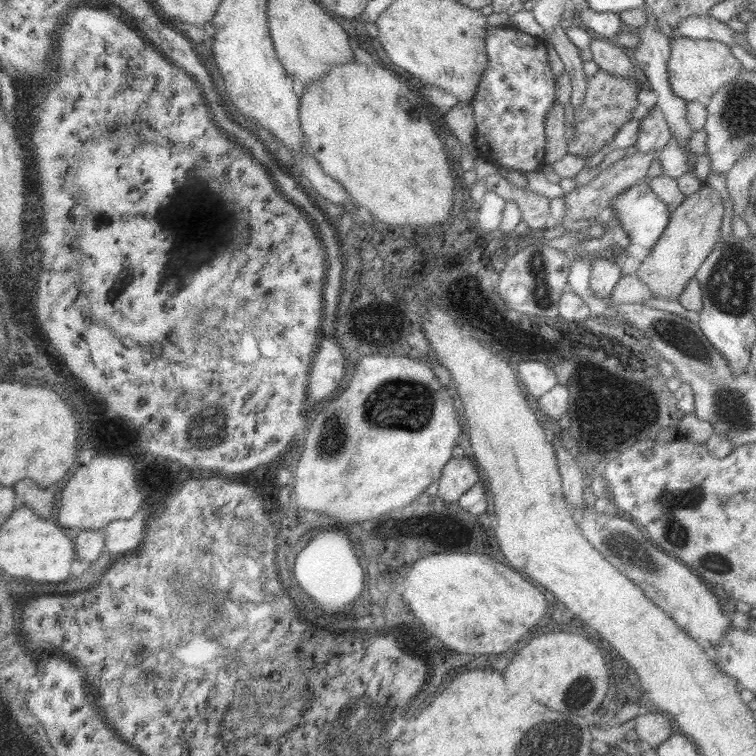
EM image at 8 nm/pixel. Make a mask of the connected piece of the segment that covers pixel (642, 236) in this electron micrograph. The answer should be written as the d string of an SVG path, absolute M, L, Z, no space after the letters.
M644 180L618 196L615 214L622 230L634 246L651 250L670 221L670 210Z

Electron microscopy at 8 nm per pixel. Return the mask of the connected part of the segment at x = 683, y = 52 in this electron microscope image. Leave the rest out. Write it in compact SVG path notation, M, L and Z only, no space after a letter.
M679 35L670 39L671 53L668 57L668 82L673 94L682 100L698 100L700 96L710 98L720 87L738 79L745 69L736 59L732 50L725 44L715 40L692 40Z

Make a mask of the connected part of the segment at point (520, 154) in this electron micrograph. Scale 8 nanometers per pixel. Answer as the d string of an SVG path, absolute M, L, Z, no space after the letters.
M489 26L486 35L486 56L488 67L478 83L478 88L470 100L476 124L475 144L480 157L493 161L499 167L517 171L538 171L544 166L545 155L545 118L554 105L557 77L548 64L547 44L520 30Z

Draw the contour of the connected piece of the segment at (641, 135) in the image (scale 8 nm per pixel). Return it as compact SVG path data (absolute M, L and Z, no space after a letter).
M654 105L648 114L640 119L638 137L631 151L642 152L642 154L656 152L656 150L664 147L672 139L672 136L672 131L670 131L664 118L664 113L662 113L658 105Z

